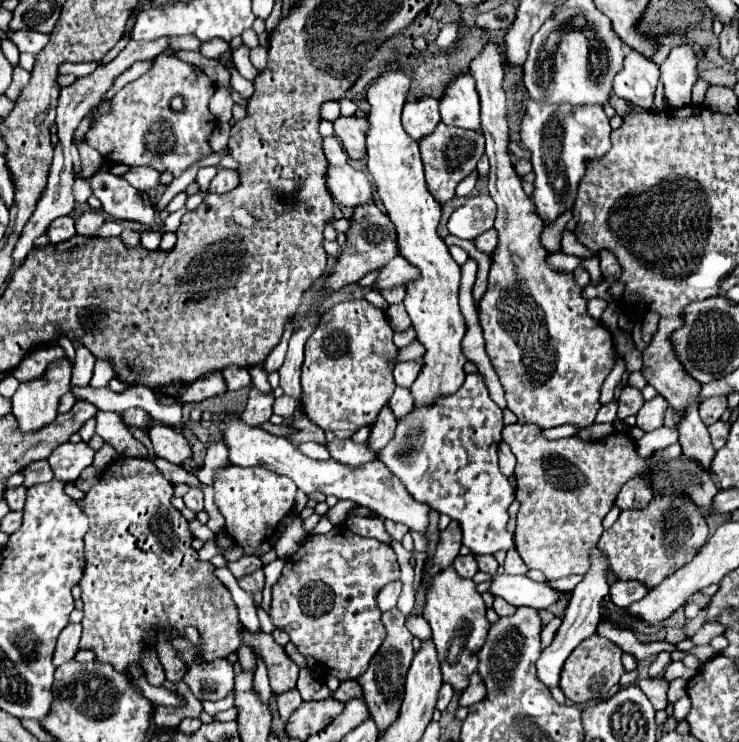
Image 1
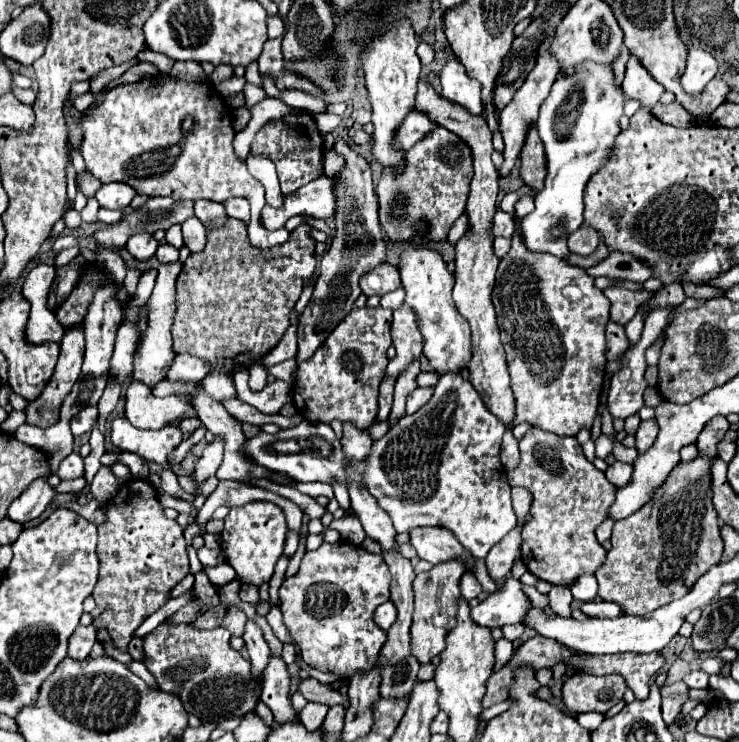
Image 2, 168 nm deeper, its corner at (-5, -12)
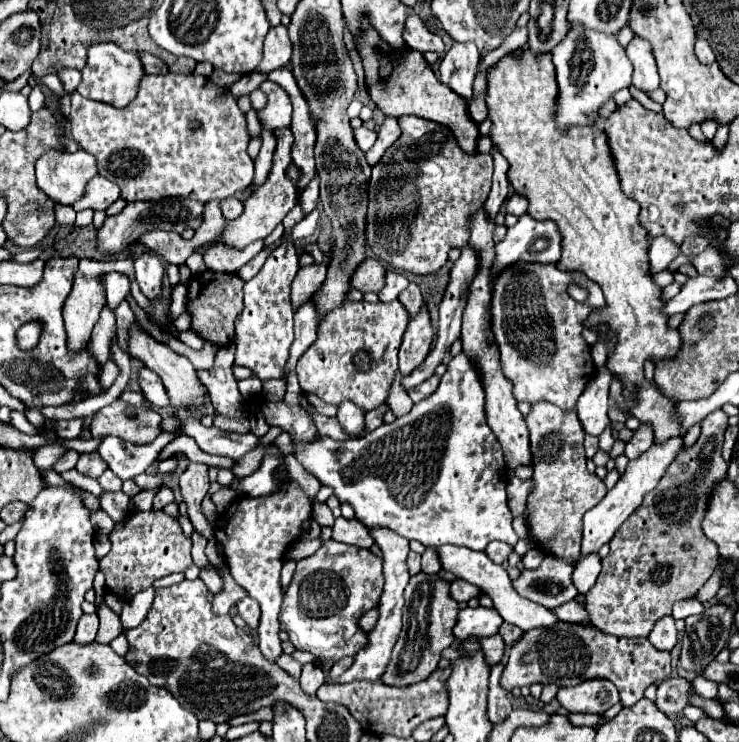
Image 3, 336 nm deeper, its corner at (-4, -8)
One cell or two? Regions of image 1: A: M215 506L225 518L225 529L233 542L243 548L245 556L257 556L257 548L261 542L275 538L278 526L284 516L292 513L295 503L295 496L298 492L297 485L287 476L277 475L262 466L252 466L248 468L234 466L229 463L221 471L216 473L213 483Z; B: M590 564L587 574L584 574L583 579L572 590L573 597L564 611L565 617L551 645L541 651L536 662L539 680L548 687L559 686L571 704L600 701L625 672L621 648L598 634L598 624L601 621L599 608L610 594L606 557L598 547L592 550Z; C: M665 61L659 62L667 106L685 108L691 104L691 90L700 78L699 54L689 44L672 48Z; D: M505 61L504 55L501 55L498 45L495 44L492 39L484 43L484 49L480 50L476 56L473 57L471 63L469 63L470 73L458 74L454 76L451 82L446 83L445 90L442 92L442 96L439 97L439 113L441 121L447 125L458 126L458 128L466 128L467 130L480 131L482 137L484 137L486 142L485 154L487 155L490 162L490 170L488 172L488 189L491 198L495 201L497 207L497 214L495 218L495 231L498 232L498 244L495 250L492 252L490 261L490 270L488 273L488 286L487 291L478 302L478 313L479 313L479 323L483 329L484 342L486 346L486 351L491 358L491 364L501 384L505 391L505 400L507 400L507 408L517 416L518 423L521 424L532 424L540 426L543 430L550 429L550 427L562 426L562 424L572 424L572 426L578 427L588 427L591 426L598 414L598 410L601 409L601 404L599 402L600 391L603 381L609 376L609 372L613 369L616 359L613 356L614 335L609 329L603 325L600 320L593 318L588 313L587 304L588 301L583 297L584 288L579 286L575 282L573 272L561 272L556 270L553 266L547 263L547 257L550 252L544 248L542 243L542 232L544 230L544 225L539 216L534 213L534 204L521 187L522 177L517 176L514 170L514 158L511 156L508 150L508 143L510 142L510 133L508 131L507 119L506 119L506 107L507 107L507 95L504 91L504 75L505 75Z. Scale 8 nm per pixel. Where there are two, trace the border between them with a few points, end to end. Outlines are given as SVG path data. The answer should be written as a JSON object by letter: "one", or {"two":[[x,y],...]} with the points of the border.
{"A":"one","B":{"two":[[597,633],[586,637],[566,658],[560,669],[558,685]]},"C":"one","D":{"two":[[469,73],[472,75],[479,98],[480,130]]}}

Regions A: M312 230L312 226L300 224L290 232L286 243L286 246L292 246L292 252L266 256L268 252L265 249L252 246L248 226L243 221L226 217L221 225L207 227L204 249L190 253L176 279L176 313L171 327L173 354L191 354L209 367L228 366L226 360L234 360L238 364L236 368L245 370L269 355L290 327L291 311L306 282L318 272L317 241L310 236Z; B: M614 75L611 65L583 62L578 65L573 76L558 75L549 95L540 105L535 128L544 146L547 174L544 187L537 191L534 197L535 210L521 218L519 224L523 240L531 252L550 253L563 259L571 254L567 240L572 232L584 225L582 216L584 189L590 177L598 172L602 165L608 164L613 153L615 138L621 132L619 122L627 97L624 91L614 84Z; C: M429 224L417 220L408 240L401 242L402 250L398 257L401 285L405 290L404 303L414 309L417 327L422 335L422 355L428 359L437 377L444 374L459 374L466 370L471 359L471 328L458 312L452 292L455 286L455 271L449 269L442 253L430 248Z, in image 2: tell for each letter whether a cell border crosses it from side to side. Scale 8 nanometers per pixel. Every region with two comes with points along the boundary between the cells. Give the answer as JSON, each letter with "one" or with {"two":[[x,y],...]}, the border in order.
{"A":"one","B":"one","C":"one"}

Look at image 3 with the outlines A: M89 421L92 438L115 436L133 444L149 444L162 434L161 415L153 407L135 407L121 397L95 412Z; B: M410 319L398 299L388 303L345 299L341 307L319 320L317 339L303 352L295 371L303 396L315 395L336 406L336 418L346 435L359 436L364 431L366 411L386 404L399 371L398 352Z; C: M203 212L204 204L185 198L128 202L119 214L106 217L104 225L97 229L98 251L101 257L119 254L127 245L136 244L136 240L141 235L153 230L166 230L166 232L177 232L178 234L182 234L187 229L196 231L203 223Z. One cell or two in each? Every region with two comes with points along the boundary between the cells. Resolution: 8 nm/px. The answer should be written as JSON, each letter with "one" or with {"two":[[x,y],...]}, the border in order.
{"A":"one","B":{"two":[[336,406],[343,399],[350,399],[365,411]]},"C":"one"}

